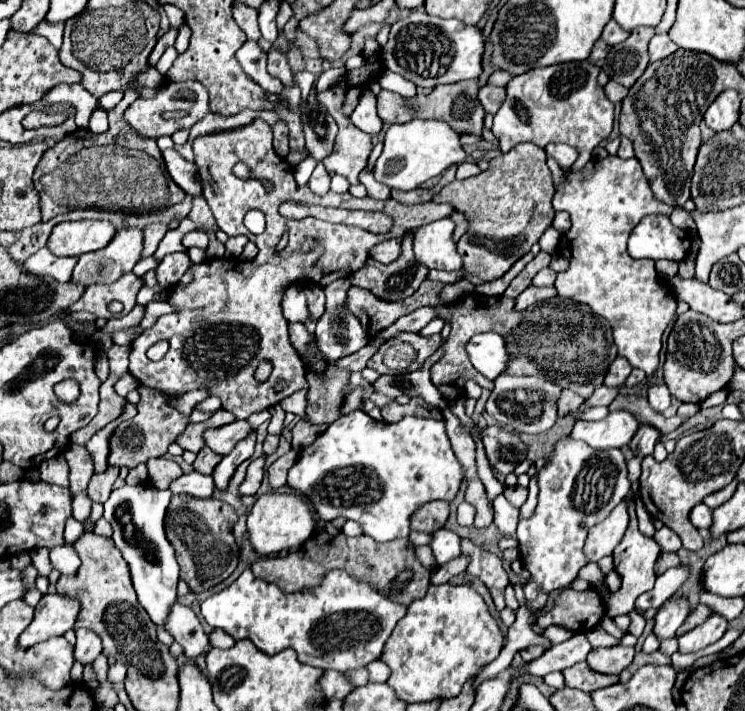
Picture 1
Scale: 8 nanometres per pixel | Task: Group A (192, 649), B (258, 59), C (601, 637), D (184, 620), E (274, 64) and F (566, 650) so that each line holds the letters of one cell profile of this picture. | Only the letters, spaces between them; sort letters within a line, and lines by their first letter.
A D
B
C
E
F

